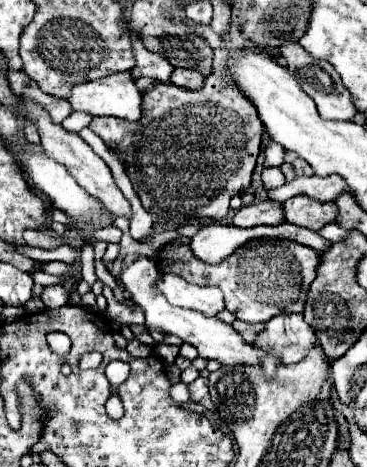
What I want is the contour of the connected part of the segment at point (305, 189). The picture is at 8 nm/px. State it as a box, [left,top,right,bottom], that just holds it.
[268,174,350,202]

